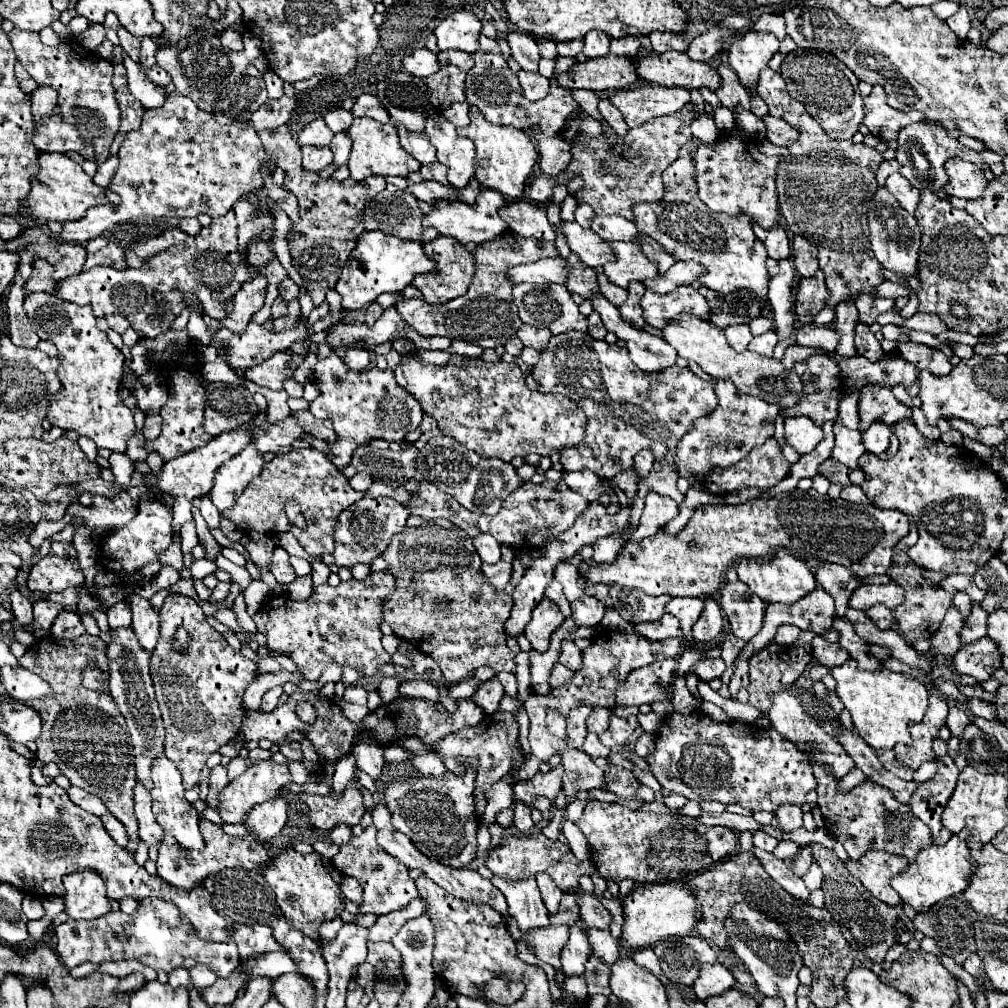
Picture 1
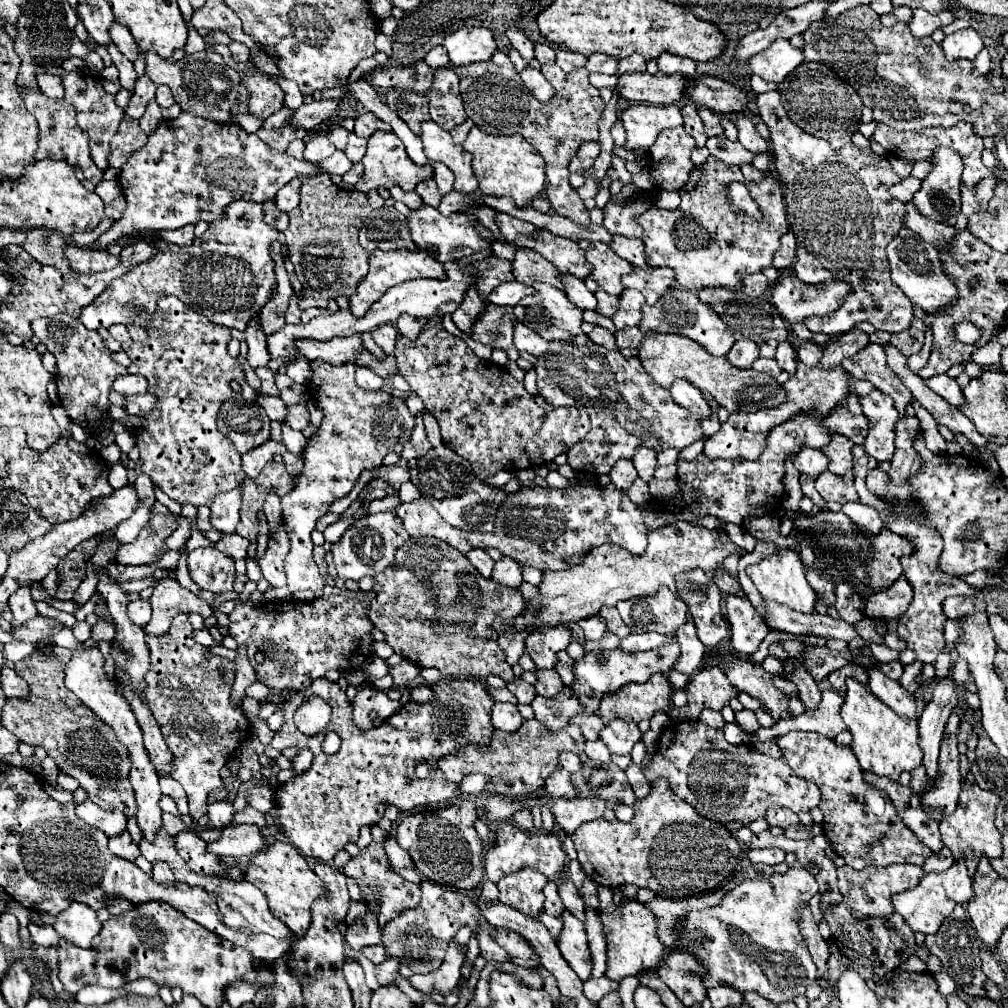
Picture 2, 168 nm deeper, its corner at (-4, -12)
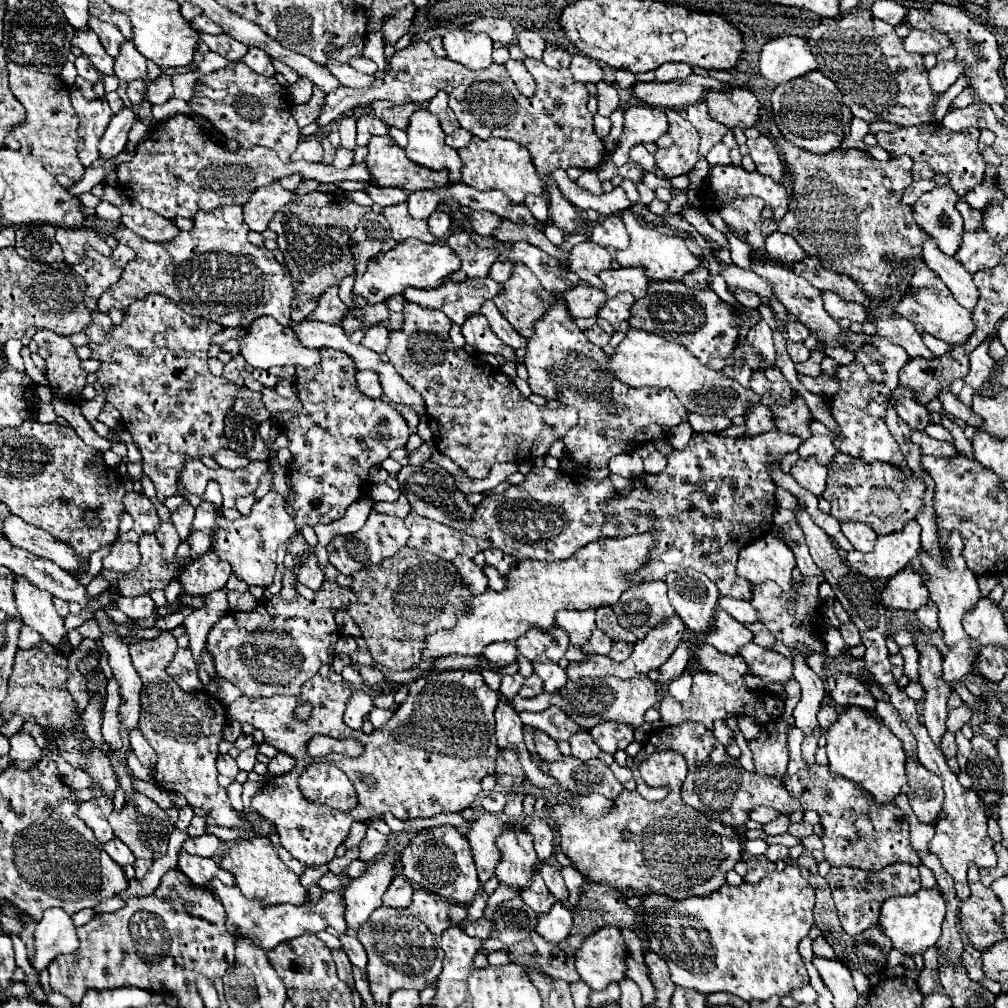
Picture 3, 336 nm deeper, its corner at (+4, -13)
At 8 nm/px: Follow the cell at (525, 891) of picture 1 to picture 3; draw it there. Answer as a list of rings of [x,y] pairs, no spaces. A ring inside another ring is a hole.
[[[510,825],[498,839],[496,847],[502,853],[502,859],[496,867],[496,877],[500,883],[512,887],[528,887],[528,879],[534,875],[534,865],[538,865],[536,851],[532,847],[532,835],[522,825]]]

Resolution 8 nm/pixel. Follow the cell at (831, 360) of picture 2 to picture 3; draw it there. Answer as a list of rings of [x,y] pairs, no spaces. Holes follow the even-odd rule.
[[[812,351],[812,355],[810,355],[808,361],[804,361],[804,363],[796,363],[796,371],[798,371],[800,375],[816,377],[816,375],[820,375],[820,363],[822,363],[824,357],[826,357],[826,355],[824,355],[822,351]]]

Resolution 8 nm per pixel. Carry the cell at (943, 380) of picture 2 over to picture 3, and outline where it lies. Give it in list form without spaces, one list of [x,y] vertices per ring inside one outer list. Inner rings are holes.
[[[942,389],[940,395],[938,395],[940,403],[944,405],[944,411],[960,421],[964,421],[966,425],[972,425],[972,427],[982,427],[984,425],[984,419],[980,419],[980,415],[976,415],[974,411],[970,411],[970,407],[966,407],[952,391],[948,389]]]

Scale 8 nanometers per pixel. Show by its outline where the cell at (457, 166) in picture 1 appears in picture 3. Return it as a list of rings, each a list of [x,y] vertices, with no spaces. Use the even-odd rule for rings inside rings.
[[[418,109],[406,127],[408,145],[406,145],[406,157],[422,167],[428,167],[432,171],[448,171],[448,177],[452,183],[460,181],[460,169],[462,163],[458,159],[456,149],[448,147],[444,143],[444,131],[440,127],[440,121],[436,115],[428,113],[426,109]]]

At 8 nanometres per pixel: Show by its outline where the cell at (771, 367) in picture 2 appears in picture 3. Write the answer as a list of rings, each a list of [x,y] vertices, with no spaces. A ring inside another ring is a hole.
[[[752,373],[752,381],[750,381],[750,389],[758,395],[768,393],[768,379],[764,377],[764,373]]]

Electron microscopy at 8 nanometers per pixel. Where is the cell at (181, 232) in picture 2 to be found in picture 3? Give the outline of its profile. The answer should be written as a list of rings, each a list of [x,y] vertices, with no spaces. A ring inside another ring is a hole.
[[[124,201],[124,205],[120,207],[122,209],[122,223],[134,231],[136,235],[148,239],[148,241],[158,241],[158,243],[164,243],[166,239],[174,239],[174,235],[180,233],[180,229],[156,215],[156,211],[150,211],[150,209],[144,209],[140,203],[132,203],[132,201]]]

